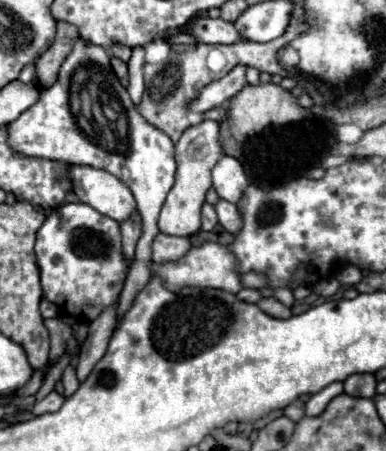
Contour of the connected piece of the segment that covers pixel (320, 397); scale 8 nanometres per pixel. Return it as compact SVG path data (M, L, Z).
M332 382L330 386L326 386L326 388L322 388L320 392L312 394L310 400L306 402L306 414L308 414L308 416L318 416L320 412L324 412L326 404L328 404L334 396L338 396L340 392L344 392L342 382Z

